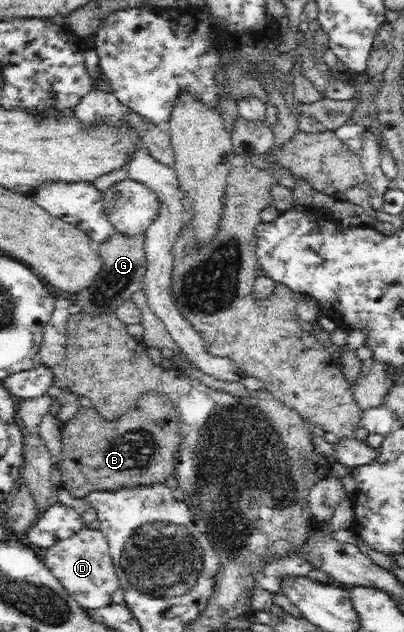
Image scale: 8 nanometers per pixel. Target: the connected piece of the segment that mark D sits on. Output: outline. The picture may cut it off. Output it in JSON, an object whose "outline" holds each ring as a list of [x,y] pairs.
{"outline":[[[84,526],[70,538],[60,540],[45,550],[42,558],[68,594],[74,597],[74,600],[77,600],[85,610],[110,605],[112,594],[120,588],[120,581],[109,554],[109,543],[100,529]]]}

